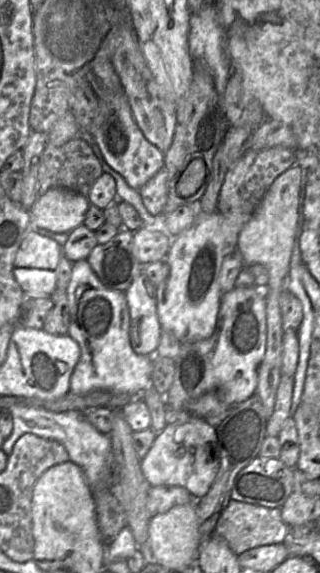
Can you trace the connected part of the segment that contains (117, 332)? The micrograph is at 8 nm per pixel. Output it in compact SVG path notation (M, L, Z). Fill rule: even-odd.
M78 260L72 264L72 275L66 295L70 315L68 335L78 342L81 349L81 357L70 378L70 391L74 394L85 394L97 389L106 389L141 395L152 382L153 357L139 355L131 347L130 313L125 292L107 288L87 260Z

